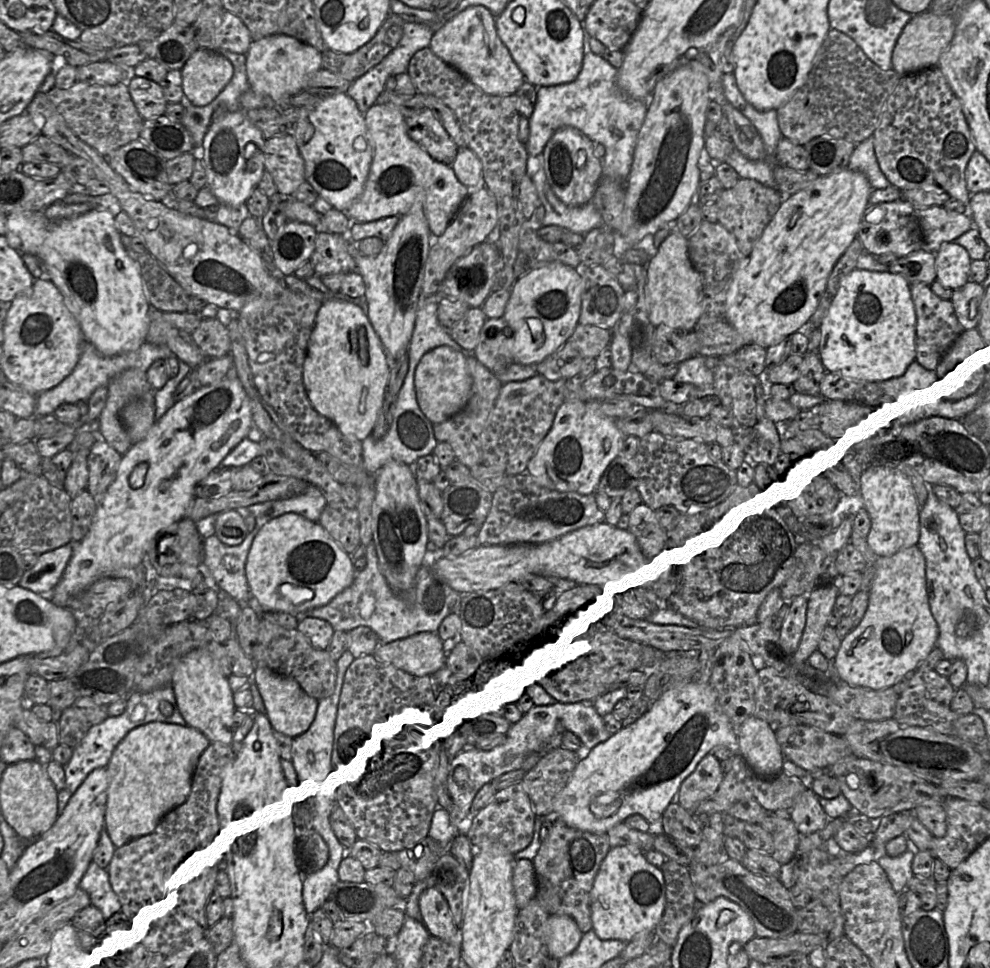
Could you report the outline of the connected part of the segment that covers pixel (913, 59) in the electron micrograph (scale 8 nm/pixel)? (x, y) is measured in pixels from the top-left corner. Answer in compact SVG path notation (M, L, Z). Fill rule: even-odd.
M930 10L914 15L903 28L895 44L892 69L900 76L907 76L937 66L940 56L953 40L956 23L955 15L936 15Z

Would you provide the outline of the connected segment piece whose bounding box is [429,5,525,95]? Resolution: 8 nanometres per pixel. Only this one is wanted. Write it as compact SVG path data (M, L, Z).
M469 6L445 21L433 33L429 48L483 92L490 95L512 95L523 84L525 76L501 41L496 30L495 18L484 6Z

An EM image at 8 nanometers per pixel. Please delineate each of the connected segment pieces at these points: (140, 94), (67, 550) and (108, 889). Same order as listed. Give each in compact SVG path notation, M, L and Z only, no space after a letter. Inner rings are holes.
M131 75L126 82L132 102L143 120L165 113L168 102L157 82L135 75Z
M68 543L39 555L34 567L24 572L18 586L40 595L50 594L71 558L73 544Z
M93 860L83 875L79 888L89 895L90 906L97 908L106 921L123 918L120 902L109 881L108 870L100 868Z

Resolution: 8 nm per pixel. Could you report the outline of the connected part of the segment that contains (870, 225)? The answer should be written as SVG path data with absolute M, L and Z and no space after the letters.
M904 199L879 204L869 203L861 219L857 235L864 250L872 255L893 253L898 257L904 257L924 248L916 211L917 208Z

